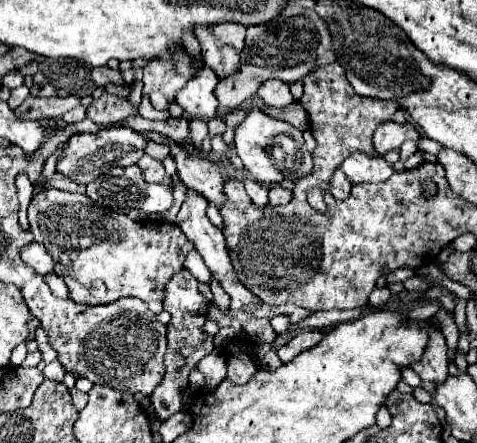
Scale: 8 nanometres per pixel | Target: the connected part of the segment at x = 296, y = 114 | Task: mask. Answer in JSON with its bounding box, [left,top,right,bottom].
[263,102,309,132]

